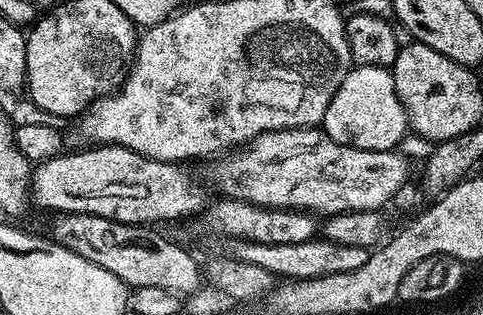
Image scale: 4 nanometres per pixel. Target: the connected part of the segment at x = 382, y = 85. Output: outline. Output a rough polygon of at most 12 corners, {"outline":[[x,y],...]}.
{"outline":[[351,67],[320,127],[381,152],[408,133],[393,71]]}

